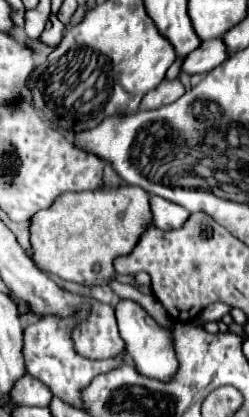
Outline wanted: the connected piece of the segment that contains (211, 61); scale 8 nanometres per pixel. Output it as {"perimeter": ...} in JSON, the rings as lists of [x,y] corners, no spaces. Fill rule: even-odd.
{"perimeter":[[[208,40],[202,42],[194,52],[190,52],[182,62],[182,72],[188,74],[204,74],[222,64],[228,58],[222,40]]]}

